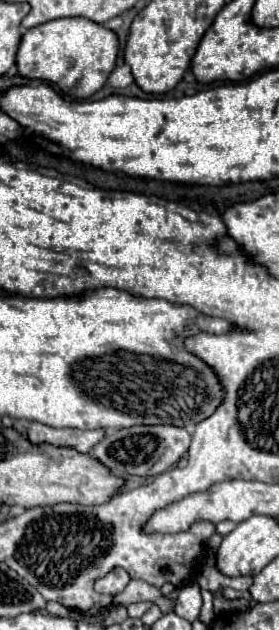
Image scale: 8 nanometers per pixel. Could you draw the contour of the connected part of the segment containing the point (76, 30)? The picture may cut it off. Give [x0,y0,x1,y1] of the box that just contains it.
[16,18,120,100]

